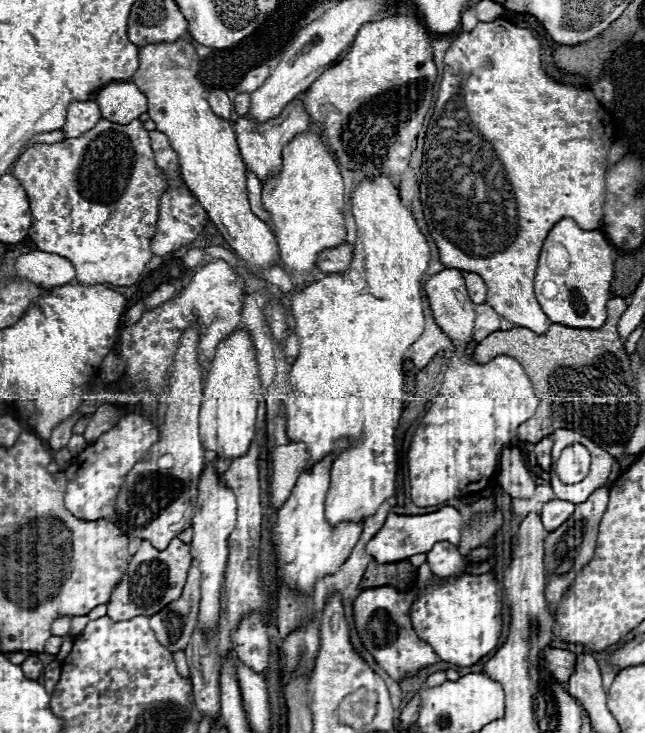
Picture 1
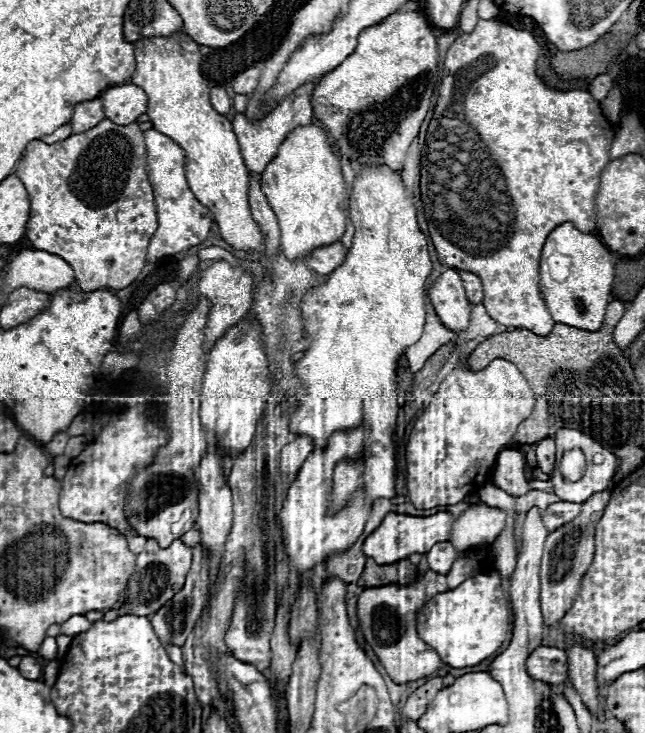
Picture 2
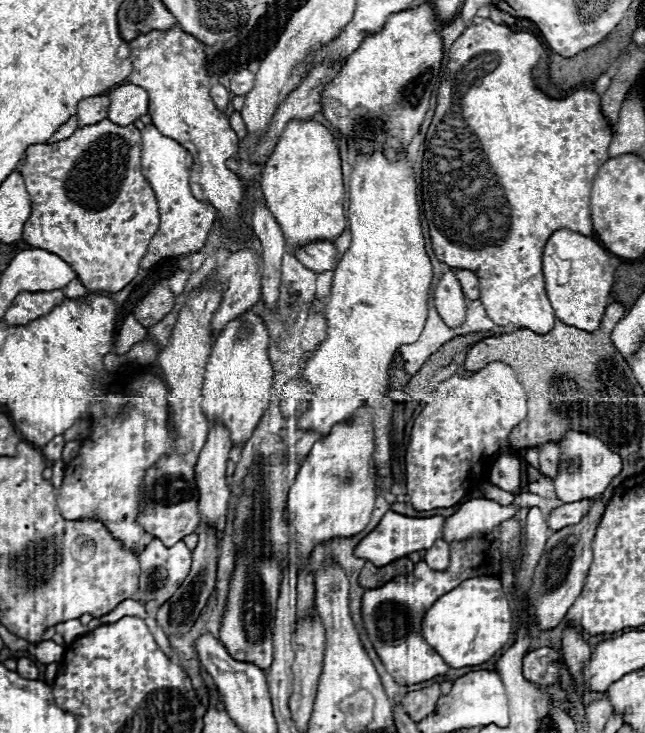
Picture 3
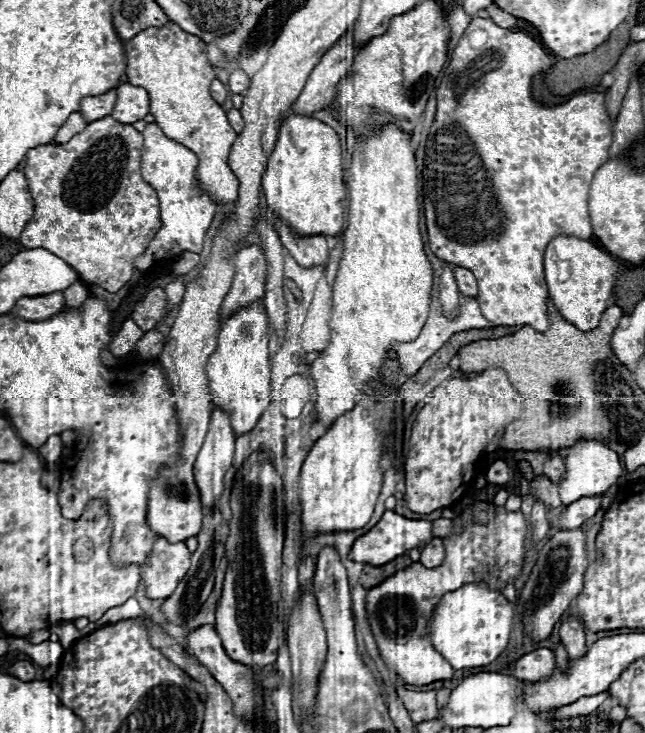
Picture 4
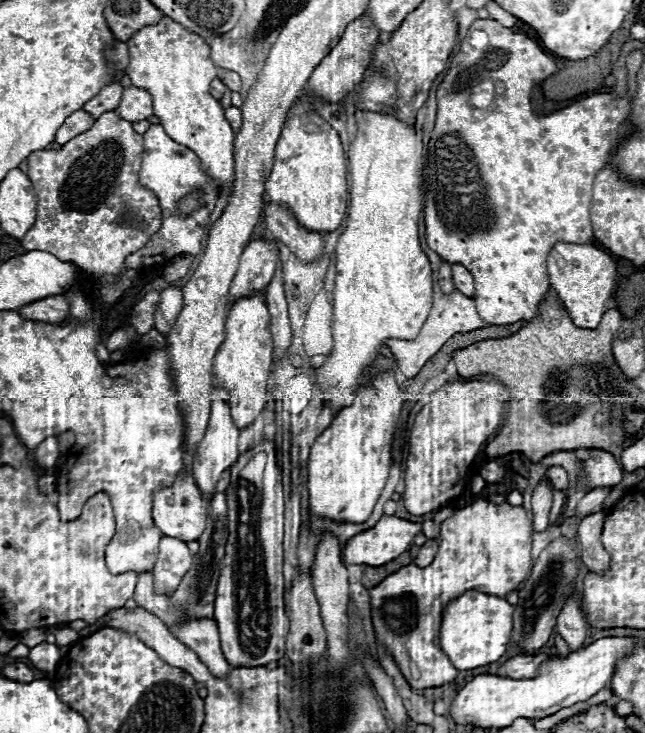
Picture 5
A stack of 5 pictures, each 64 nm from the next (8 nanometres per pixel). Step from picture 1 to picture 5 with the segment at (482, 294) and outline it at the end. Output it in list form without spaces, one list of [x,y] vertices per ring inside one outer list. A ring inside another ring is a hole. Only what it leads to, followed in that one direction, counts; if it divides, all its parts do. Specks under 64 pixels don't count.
[[[454,264],[452,266],[452,278],[454,278],[454,286],[456,286],[458,292],[462,292],[464,296],[472,296],[474,294],[474,278],[464,266]]]

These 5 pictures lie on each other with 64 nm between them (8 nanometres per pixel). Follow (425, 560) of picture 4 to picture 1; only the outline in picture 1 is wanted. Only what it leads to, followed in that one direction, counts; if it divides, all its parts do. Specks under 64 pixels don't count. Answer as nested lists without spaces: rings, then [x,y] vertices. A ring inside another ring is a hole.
[[[438,542],[428,552],[428,566],[438,578],[450,578],[454,574],[460,574],[466,568],[466,556],[458,552],[458,548],[450,542]]]

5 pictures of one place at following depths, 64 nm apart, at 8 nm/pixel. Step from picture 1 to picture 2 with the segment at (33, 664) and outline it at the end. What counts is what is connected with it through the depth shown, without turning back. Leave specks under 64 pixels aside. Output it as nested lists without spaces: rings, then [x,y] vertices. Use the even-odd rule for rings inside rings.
[[[24,656],[22,662],[20,662],[20,666],[18,666],[18,670],[20,670],[20,674],[22,674],[24,678],[28,678],[28,680],[38,680],[38,678],[40,678],[40,672],[42,672],[42,666],[38,664],[36,658]]]

